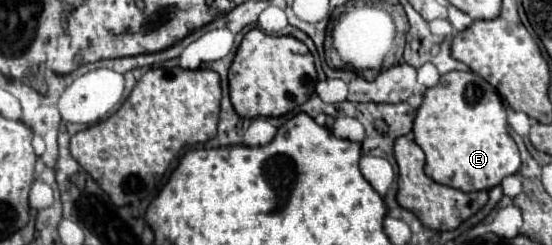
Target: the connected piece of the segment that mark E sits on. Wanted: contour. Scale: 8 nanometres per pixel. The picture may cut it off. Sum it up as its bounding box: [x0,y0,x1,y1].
[413,71,521,191]

